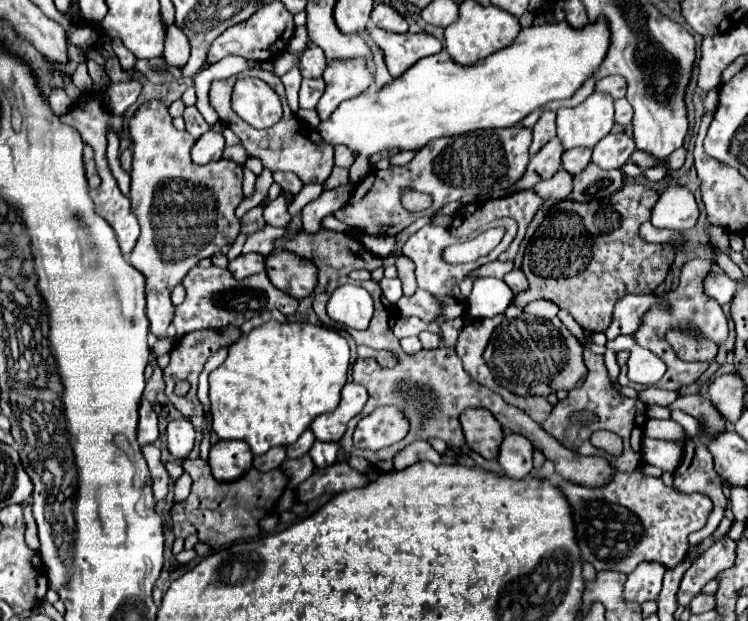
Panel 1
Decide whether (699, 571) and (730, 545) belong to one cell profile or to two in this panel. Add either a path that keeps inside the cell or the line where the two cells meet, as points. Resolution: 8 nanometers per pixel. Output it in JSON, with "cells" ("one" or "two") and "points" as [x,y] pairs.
{"cells":"one","points":[[702,575],[723,559]]}

